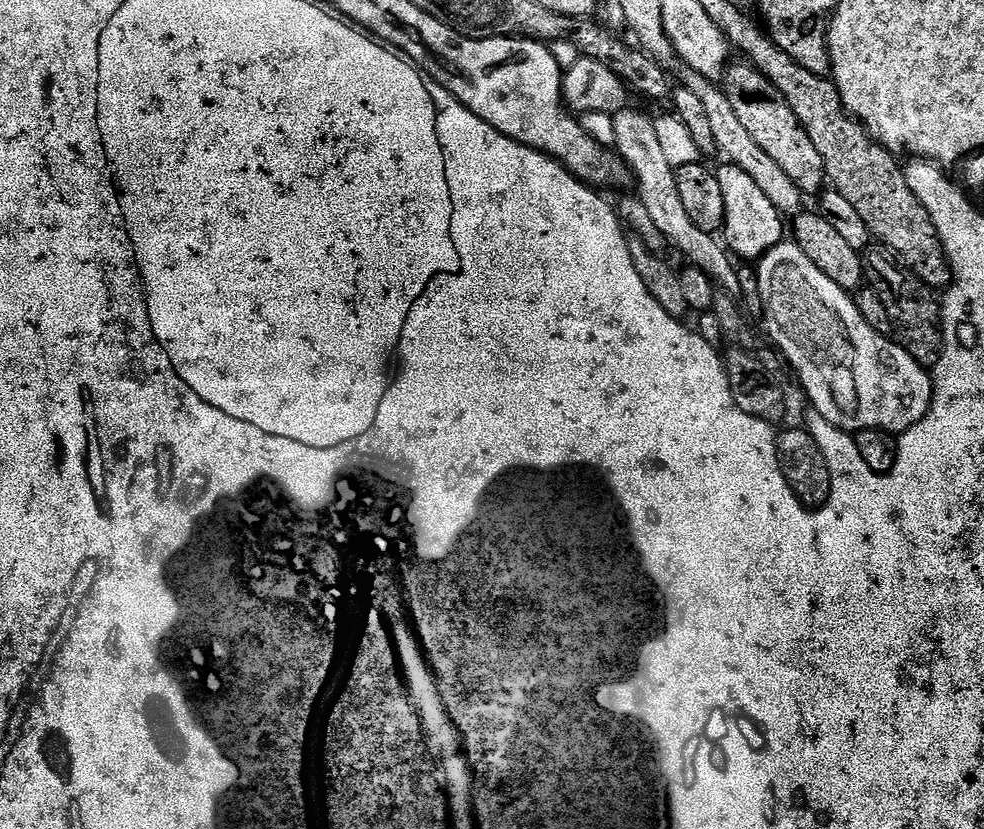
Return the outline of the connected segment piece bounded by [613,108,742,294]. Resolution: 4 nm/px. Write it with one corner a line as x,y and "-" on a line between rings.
632,108
620,110
613,117
615,151
631,169
640,192
642,206
652,220
653,226
674,249
684,254
689,265
702,269
725,293
738,293
742,284
734,268
733,257
713,233
699,230
683,207
682,198
679,197
676,171
670,166
667,157
664,157
653,117

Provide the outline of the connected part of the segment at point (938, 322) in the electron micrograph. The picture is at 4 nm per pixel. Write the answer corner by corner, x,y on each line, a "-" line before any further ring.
880,256
874,257
872,264
870,260
866,268
867,283
880,295
882,302
886,302
886,314
896,343
904,347
923,368
935,369
944,349
941,301
937,293
911,270
892,260
883,260

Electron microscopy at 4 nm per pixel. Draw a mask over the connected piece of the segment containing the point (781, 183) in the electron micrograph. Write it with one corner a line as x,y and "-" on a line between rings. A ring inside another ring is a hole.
685,69
683,73
682,80
680,80
681,85
693,91
694,94
698,95
698,98
702,99
702,104
710,121
710,127
713,128
717,151
720,154
724,153
724,158
729,163
736,164
740,169
745,170
746,174
749,174
750,178
754,179
754,182
761,187
762,194
765,194
766,198
769,198
770,202
774,203
775,208
778,209
781,215
792,216
799,213
803,207
801,205
804,202
803,193
787,177
786,170
779,168
774,158
762,150
758,146
758,142
755,142
754,138
746,132
746,128
739,121
738,114
734,112
734,108
723,89
717,83
702,77
701,74
694,70

